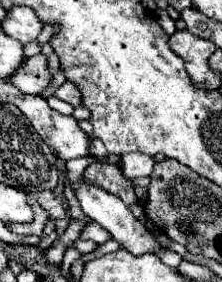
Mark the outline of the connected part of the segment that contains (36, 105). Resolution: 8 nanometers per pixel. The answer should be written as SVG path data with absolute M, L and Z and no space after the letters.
M29 95L33 103L21 105L19 111L31 121L39 137L51 147L51 151L61 159L77 159L89 155L89 137L79 129L71 115L61 115L53 111L47 101L39 95Z

